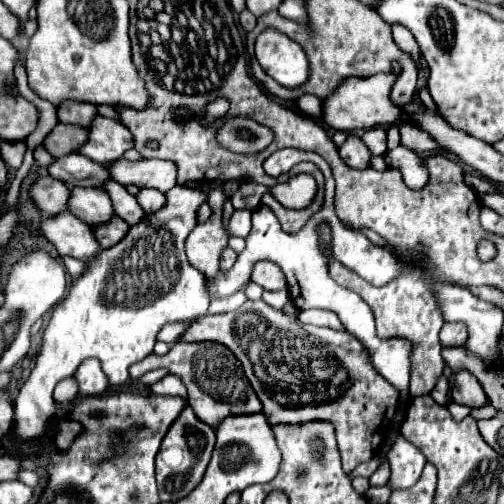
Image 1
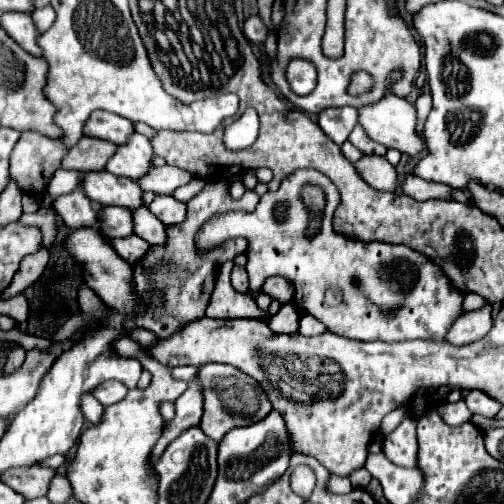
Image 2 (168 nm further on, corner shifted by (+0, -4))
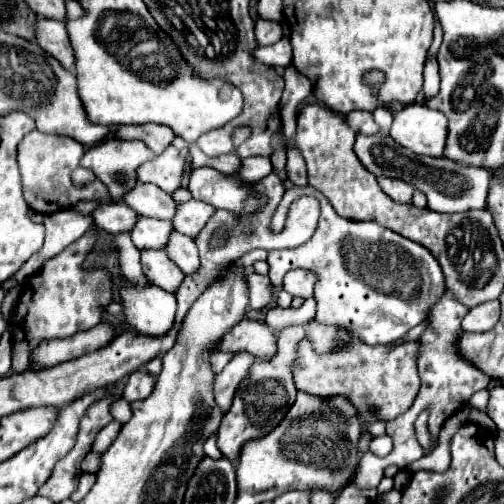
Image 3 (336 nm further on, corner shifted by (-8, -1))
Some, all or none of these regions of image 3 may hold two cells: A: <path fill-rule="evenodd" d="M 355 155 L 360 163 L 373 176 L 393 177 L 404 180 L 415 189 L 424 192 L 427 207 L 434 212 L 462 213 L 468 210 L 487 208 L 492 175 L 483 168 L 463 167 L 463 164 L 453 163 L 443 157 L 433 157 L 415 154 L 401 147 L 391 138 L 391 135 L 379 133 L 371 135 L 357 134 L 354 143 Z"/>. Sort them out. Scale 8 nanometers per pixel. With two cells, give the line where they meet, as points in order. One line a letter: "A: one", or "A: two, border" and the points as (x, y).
A: one

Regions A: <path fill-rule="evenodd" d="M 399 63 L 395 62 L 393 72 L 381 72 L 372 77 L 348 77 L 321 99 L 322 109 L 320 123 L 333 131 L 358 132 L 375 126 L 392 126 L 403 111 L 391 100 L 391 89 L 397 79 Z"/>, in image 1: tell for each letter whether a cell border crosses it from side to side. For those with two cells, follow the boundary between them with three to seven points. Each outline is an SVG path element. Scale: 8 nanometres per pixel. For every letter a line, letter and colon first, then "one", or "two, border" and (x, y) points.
A: one

